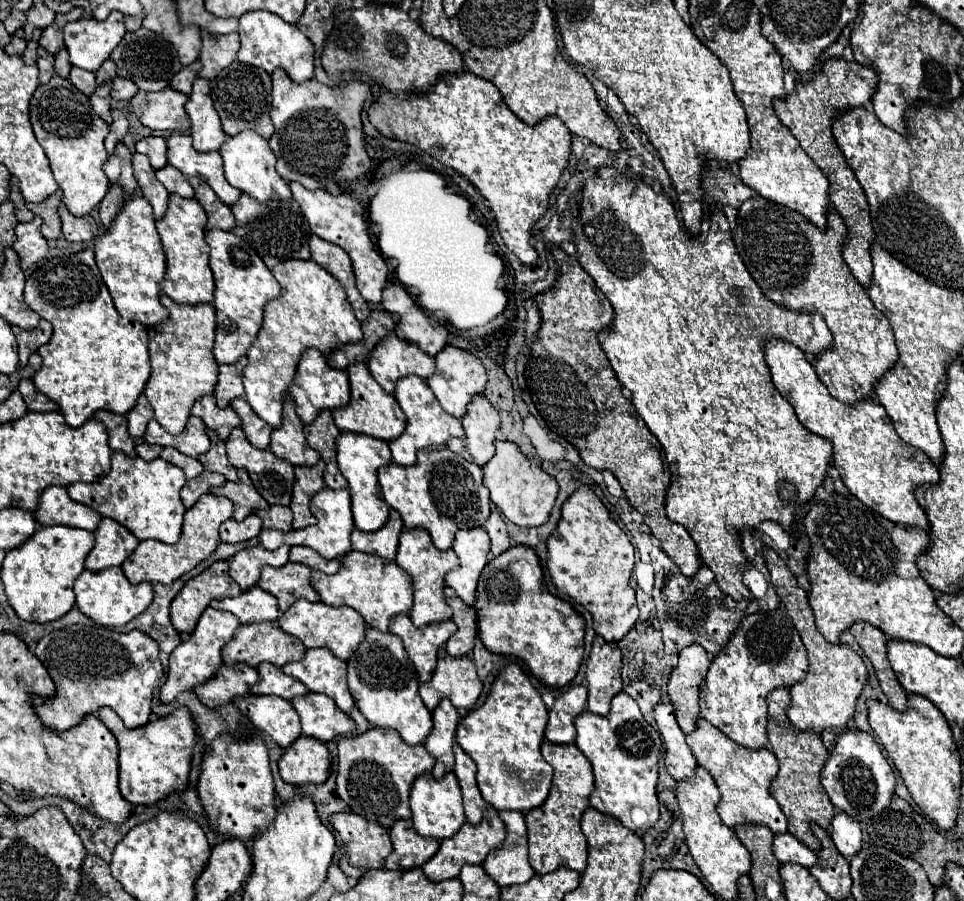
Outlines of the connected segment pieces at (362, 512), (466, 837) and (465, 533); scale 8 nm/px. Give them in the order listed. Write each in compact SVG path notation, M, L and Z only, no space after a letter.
M340 434L338 438L338 466L344 478L348 480L348 492L352 496L352 514L354 526L364 532L380 530L390 516L390 506L382 496L382 488L378 484L378 470L392 462L390 448L384 440L366 436L366 434Z
M488 806L486 812L484 812L482 822L478 826L472 826L472 824L466 822L456 836L448 838L448 840L442 840L440 850L436 852L436 856L432 856L432 860L428 860L422 866L422 870L424 870L426 878L432 880L432 882L442 882L442 880L458 878L462 866L466 866L466 864L474 864L474 866L482 864L486 860L486 856L504 842L504 838L506 838L504 822L498 818L498 812L492 806Z
M484 528L458 530L452 550L460 558L460 568L446 576L446 584L456 590L456 594L468 604L476 604L476 586L478 578L488 564L490 554L490 536Z

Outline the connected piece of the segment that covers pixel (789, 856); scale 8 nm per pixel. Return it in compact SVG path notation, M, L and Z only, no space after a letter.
M780 834L780 836L774 836L774 856L778 858L778 862L786 864L786 862L792 862L792 864L800 864L804 868L812 868L816 866L818 862L818 856L808 850L804 844L800 844L792 834Z

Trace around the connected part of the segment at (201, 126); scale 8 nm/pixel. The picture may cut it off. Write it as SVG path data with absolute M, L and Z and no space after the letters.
M198 78L192 86L190 100L186 104L186 112L192 122L192 140L198 152L214 152L226 140L220 118L214 110L210 98L210 84L204 78Z

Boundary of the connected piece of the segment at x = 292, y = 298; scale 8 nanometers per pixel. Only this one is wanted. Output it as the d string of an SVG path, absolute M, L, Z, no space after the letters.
M314 260L280 262L272 274L280 282L282 294L278 300L268 302L258 338L248 350L244 388L252 410L272 428L280 428L284 396L288 394L288 388L296 376L302 352L316 348L328 358L332 350L344 344L360 342L362 330L344 296L344 288L340 288L338 280L334 280Z

